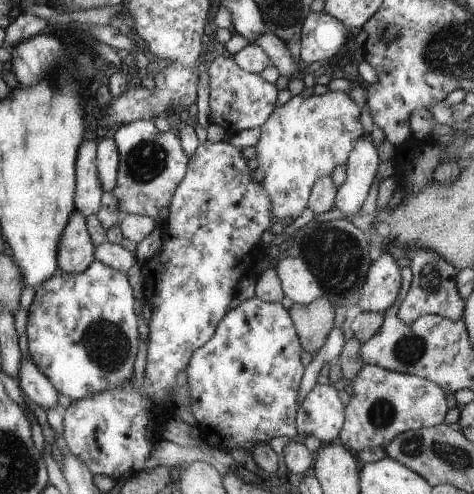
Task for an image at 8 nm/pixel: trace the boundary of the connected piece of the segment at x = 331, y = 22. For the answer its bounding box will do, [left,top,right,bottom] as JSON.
[301,12,346,65]

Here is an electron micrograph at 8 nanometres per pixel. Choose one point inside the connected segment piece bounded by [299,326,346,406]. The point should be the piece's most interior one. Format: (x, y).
(328, 353)

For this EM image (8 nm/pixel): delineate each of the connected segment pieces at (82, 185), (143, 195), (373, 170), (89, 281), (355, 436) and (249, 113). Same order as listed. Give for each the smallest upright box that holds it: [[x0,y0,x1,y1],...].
[[77,139,105,217],[111,119,188,217],[333,136,382,216],[25,260,139,400],[340,363,448,453],[208,53,279,134]]

